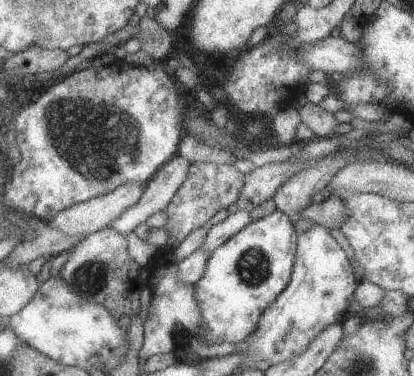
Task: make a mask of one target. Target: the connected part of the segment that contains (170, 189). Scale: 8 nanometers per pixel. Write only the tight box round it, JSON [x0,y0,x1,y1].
[111,154,192,234]

